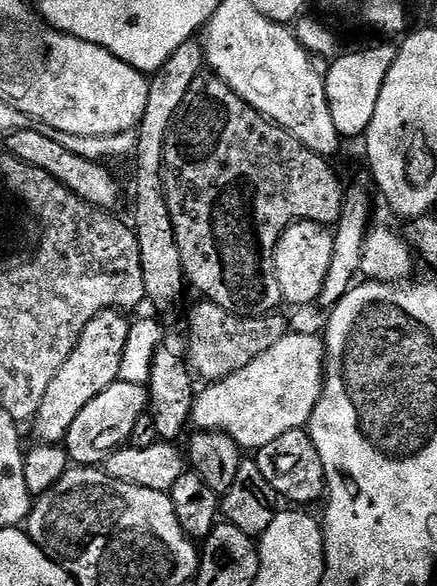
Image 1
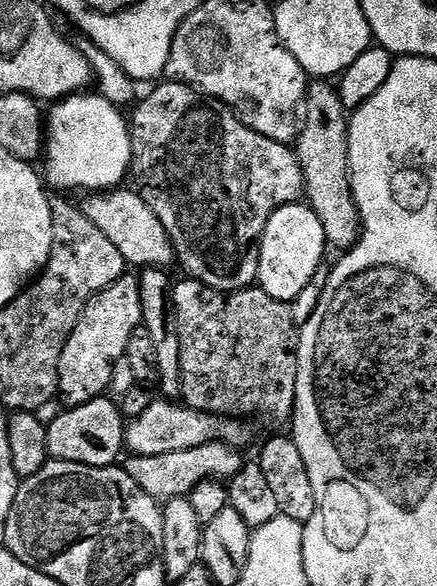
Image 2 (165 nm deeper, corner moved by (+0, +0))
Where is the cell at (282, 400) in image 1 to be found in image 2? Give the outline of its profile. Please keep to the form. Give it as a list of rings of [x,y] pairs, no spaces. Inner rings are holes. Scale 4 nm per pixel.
[[[168,398],[153,399],[150,410],[142,418],[131,421],[126,428],[126,448],[133,456],[174,454],[174,450],[194,450],[203,444],[221,443],[241,446],[248,440],[239,419],[218,416],[211,412],[199,412]],[[177,403],[177,404],[176,404]]]

